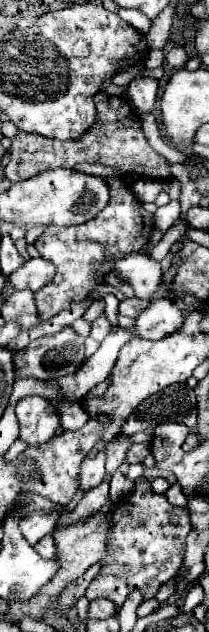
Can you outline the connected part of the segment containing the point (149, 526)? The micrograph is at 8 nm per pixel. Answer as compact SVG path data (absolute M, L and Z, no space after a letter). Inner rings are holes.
M140 477L136 481L136 487L120 497L114 507L112 527L108 531L108 555L102 559L100 573L86 589L86 597L90 601L98 597L110 599L118 609L136 589L144 593L144 599L152 599L164 583L176 577L184 555L184 539L188 533L190 515L186 507L170 505L166 495L154 493L148 479ZM122 507L126 509L126 513Z

